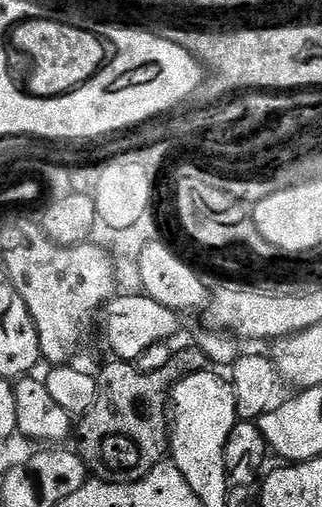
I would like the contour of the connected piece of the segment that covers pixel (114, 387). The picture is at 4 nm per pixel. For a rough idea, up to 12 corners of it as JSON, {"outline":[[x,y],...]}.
{"outline":[[198,348],[145,372],[115,360],[78,421],[79,457],[104,484],[135,484],[169,456],[175,383]]}

